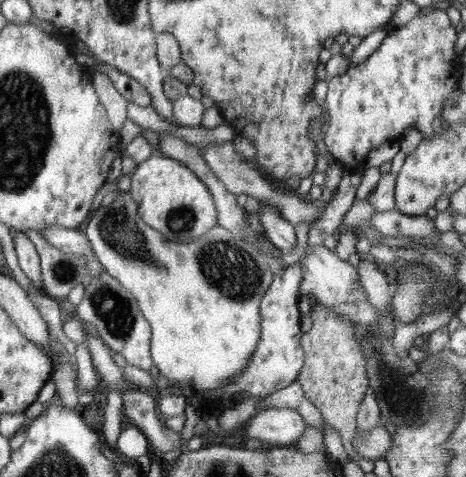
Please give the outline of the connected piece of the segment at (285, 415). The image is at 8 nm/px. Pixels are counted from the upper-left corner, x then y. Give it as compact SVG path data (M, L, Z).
M265 408L249 418L241 430L247 438L257 438L265 448L295 446L305 430L305 422L291 408Z

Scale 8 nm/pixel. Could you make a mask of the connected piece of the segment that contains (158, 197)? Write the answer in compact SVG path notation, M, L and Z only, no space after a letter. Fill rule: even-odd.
M155 152L145 162L135 164L135 170L129 178L129 196L137 206L137 216L145 226L157 230L165 240L179 244L197 242L205 232L217 226L213 198L209 196L203 182L199 182L195 174L181 162Z

